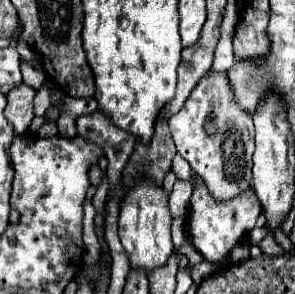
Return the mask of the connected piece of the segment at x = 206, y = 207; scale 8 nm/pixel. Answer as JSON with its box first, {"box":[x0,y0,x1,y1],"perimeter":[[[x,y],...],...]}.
{"box":[189,178,261,262],"perimeter":[[[197,178],[195,190],[191,196],[191,212],[189,212],[191,244],[201,252],[201,256],[207,262],[221,262],[231,254],[235,244],[255,228],[259,216],[261,216],[261,204],[259,204],[255,192],[249,190],[249,192],[243,192],[239,198],[233,198],[227,202],[217,202],[209,196],[205,184]]]}

